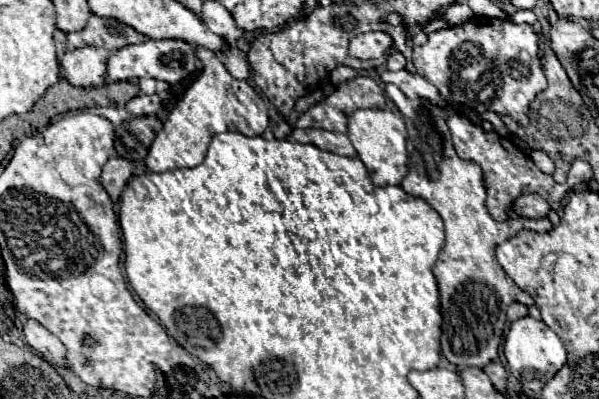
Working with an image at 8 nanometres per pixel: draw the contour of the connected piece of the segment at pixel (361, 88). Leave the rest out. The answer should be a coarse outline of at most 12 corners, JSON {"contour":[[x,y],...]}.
{"contour":[[371,78],[341,84],[311,106],[297,128],[347,132],[349,112],[385,108]]}

